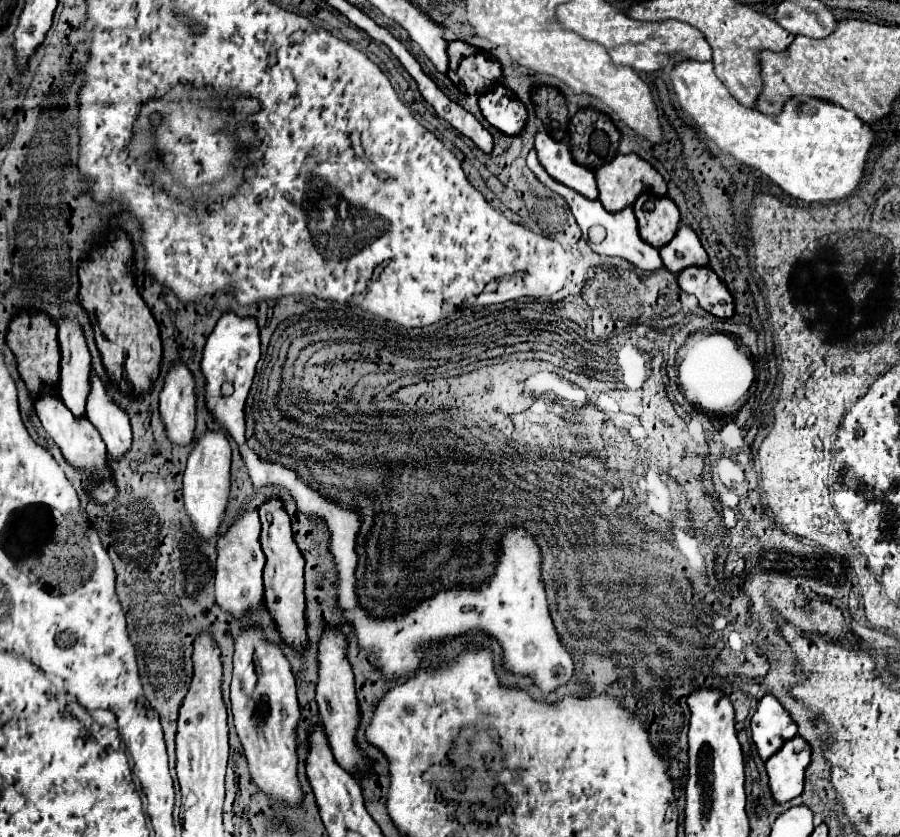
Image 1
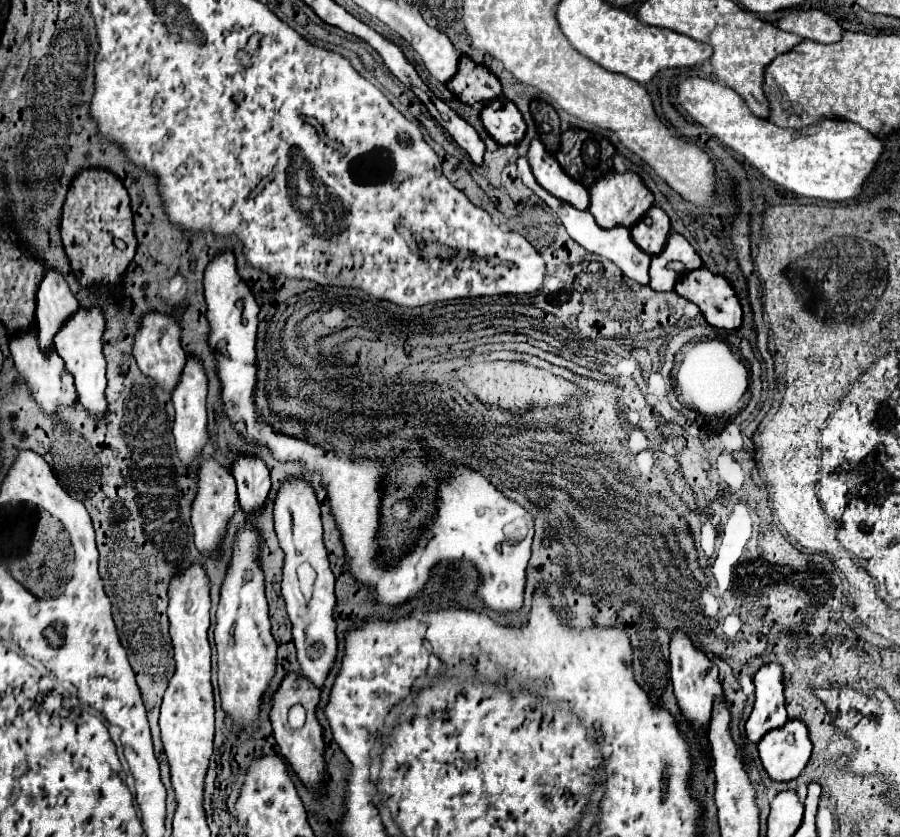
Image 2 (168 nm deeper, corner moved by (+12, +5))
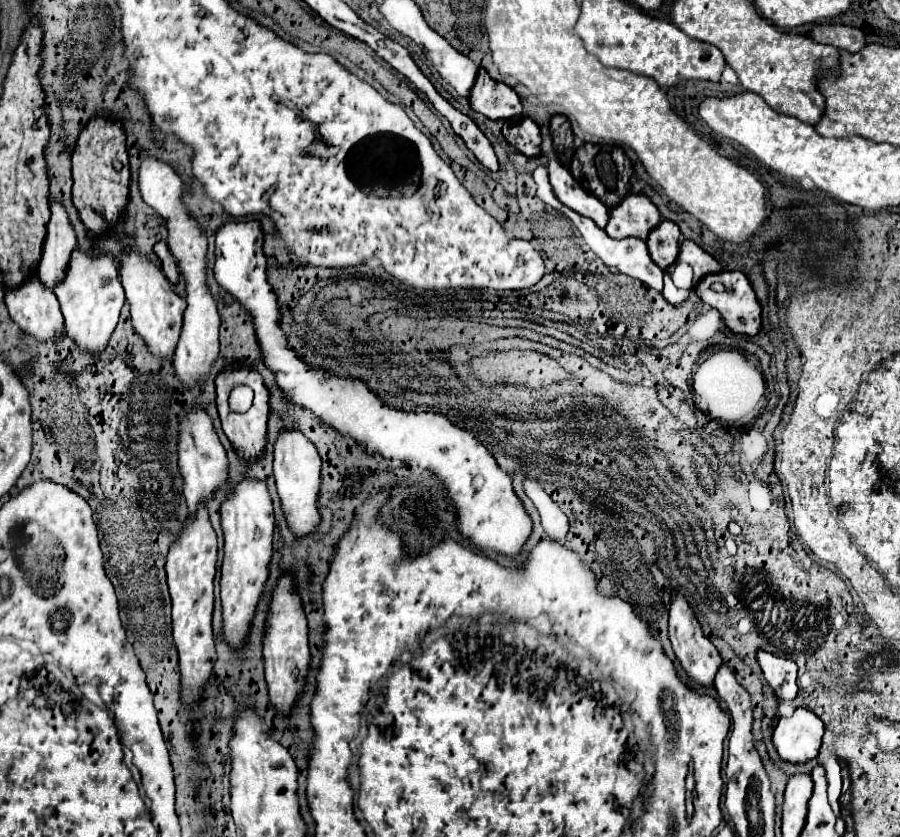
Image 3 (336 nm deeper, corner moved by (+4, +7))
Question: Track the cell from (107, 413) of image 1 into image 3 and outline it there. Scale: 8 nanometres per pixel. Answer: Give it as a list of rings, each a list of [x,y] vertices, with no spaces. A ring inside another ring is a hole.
[[[78,248],[72,252],[70,266],[62,284],[54,288],[54,294],[60,302],[62,316],[66,320],[66,334],[76,344],[78,350],[98,356],[106,350],[108,340],[118,324],[120,310],[124,306],[124,288],[118,280],[118,268],[110,256],[90,258]]]

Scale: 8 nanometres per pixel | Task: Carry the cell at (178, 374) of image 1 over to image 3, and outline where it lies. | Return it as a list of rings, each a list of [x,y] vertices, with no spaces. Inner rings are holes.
[[[134,252],[122,254],[120,258],[122,258],[120,278],[126,292],[126,300],[132,310],[134,330],[140,334],[152,356],[170,360],[174,356],[174,346],[178,346],[178,338],[182,332],[182,314],[186,310],[186,300],[172,290],[166,276],[156,266],[152,266],[150,260]]]

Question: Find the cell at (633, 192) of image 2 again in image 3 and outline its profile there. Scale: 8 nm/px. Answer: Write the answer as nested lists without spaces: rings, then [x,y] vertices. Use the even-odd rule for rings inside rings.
[[[630,192],[618,206],[614,206],[614,210],[610,210],[610,220],[604,230],[610,238],[636,236],[646,240],[648,232],[660,220],[656,204],[646,194]]]

